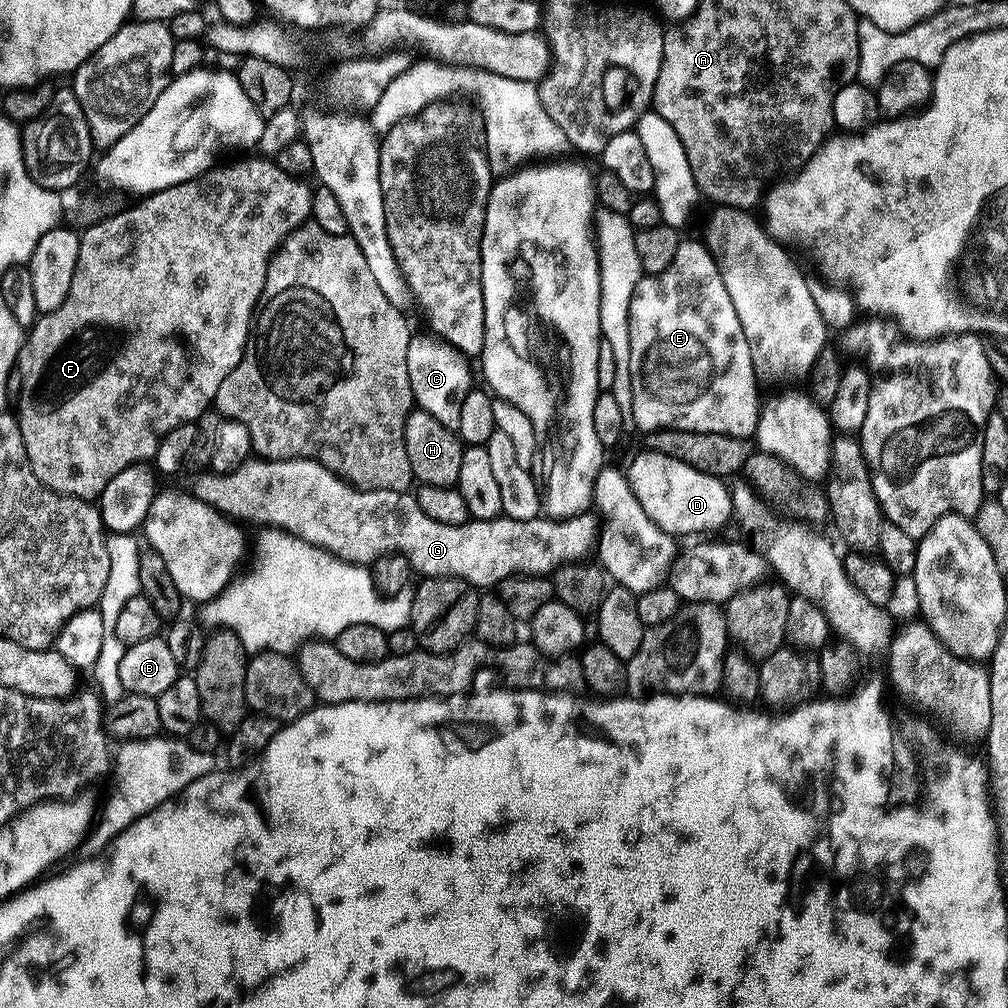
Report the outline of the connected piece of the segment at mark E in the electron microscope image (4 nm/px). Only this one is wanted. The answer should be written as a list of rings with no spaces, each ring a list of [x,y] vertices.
[[[681,239],[678,254],[674,254],[674,262],[662,270],[657,276],[641,275],[638,286],[630,298],[628,311],[630,326],[630,378],[632,379],[632,411],[630,420],[641,428],[641,433],[657,432],[660,428],[677,428],[678,430],[694,430],[695,432],[713,432],[730,436],[755,437],[756,423],[760,420],[762,399],[756,393],[756,371],[752,348],[748,345],[746,334],[742,334],[742,322],[738,322],[738,314],[734,310],[734,302],[730,302],[730,294],[726,290],[726,282],[720,273],[720,265],[716,257],[711,255],[703,243],[696,240]]]

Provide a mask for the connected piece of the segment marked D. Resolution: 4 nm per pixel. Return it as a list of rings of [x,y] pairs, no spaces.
[[[640,450],[640,453],[632,460],[632,465],[626,468],[626,475],[628,478],[628,485],[634,490],[634,494],[638,498],[638,502],[642,506],[642,510],[646,510],[648,517],[660,527],[665,534],[671,534],[673,537],[676,536],[692,536],[695,532],[712,532],[715,528],[720,528],[729,519],[733,519],[732,511],[732,494],[729,485],[725,483],[721,477],[711,476],[710,474],[702,474],[698,470],[694,470],[694,466],[686,466],[686,462],[678,462],[678,458],[670,458],[666,454],[658,454],[657,452],[649,452],[647,450]]]

